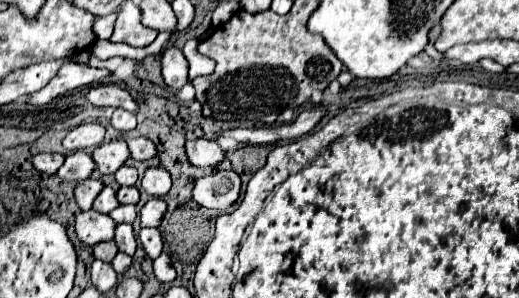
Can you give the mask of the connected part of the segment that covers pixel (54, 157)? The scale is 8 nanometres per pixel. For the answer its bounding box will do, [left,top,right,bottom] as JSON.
[32,154,64,174]

